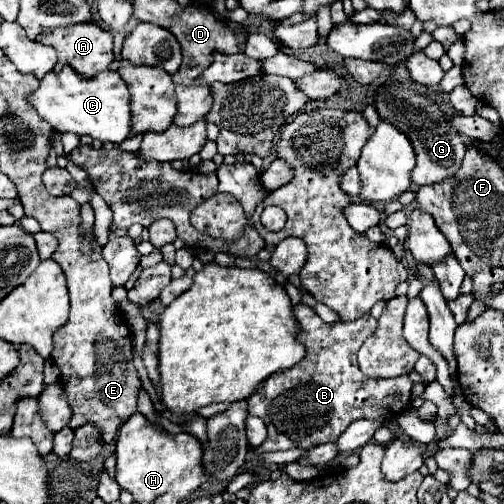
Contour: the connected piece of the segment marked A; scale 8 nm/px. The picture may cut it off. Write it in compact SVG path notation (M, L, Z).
M80 22L74 26L62 26L62 28L54 28L52 32L40 34L38 36L40 42L50 44L56 54L58 54L58 64L54 66L56 72L60 72L60 68L64 64L70 64L78 74L92 78L96 72L108 70L110 62L114 60L114 52L112 52L112 34L98 22Z

